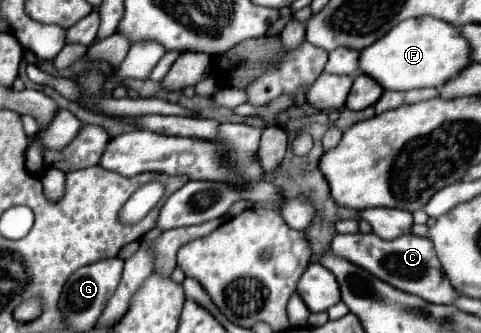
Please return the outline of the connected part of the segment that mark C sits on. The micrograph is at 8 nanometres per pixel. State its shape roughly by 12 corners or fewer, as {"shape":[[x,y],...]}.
{"shape":[[335,235],[331,251],[395,289],[447,305],[433,243]]}

